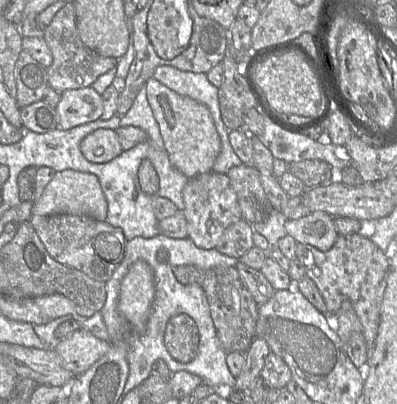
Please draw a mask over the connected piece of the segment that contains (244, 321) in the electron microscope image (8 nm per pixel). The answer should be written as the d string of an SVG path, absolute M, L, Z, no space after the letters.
M178 265L173 267L173 274L181 284L197 284L203 289L217 337L224 351L245 354L256 337L259 305L247 289L236 268L215 266L201 269L193 265Z

